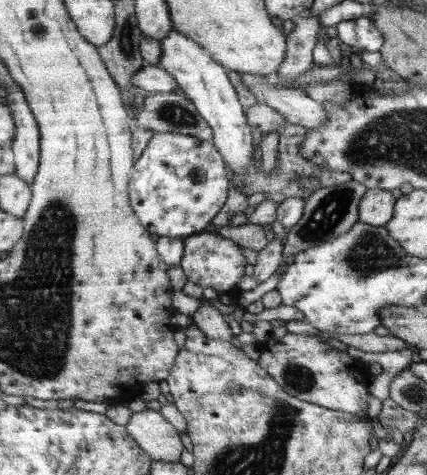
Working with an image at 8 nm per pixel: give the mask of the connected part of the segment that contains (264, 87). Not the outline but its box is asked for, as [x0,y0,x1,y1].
[240,74,329,129]

